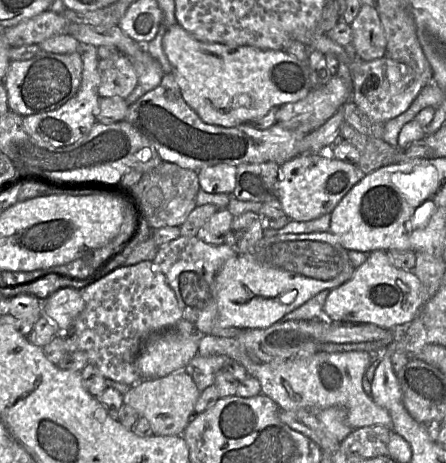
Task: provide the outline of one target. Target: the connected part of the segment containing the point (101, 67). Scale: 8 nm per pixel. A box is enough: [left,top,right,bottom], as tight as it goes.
[97,54,138,99]

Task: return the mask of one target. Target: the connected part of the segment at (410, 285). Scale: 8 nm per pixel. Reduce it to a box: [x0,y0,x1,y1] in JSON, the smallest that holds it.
[323,250,424,330]

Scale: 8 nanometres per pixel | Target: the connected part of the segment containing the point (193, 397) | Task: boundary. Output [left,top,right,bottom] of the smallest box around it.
[123,370,200,435]

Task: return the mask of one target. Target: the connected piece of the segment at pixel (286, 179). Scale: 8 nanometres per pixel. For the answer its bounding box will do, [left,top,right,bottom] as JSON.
[278,154,365,222]

